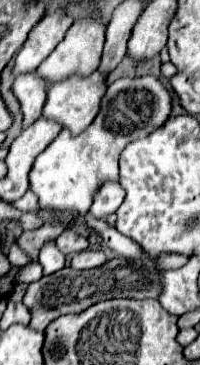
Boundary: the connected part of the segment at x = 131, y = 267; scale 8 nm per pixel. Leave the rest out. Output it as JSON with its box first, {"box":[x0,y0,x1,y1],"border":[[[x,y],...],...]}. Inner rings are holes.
{"box":[24,255,162,331],"border":[[[124,255],[110,257],[102,267],[76,271],[72,267],[64,267],[54,275],[42,277],[28,285],[24,303],[32,313],[30,327],[36,331],[44,331],[54,319],[68,315],[68,313],[82,313],[86,307],[106,301],[106,299],[158,299],[162,291],[162,271],[156,265],[156,259],[138,257],[138,259],[124,259]]]}

